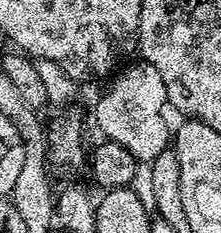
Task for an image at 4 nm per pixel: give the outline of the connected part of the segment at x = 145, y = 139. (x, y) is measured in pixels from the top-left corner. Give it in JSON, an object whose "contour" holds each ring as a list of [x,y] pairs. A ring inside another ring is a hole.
{"contour":[[[144,60],[136,61],[124,65],[107,84],[110,85],[95,108],[95,120],[108,141],[127,148],[139,162],[150,162],[170,145],[171,126],[169,130],[165,116],[169,105],[155,66]]]}

